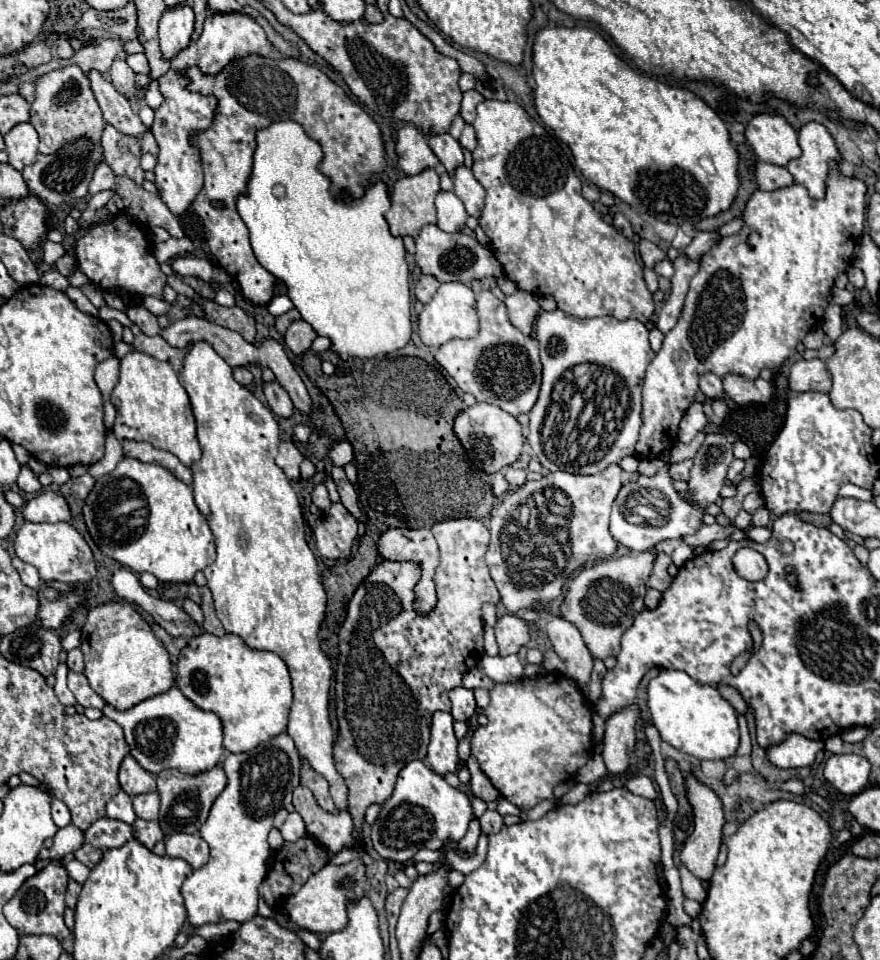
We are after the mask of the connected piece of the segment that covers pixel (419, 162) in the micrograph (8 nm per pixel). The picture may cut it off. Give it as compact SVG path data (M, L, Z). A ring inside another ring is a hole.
M405 125L397 131L395 153L397 153L399 169L405 175L417 175L427 167L439 165L439 159L433 155L431 147L427 145L427 139L413 125Z

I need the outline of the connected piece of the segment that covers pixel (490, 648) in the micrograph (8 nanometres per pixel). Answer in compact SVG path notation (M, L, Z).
M484 627L484 653L489 656L498 655L498 645L495 641L495 637L490 637L490 627Z

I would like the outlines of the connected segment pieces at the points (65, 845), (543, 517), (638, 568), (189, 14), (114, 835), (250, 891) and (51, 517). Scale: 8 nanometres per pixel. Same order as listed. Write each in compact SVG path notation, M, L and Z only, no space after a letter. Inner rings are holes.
M67 825L55 833L55 843L51 849L41 849L37 861L49 861L55 857L65 857L67 853L75 853L83 845L83 831L75 825Z
M611 465L597 475L571 475L557 471L541 477L539 481L527 481L519 489L509 491L503 501L491 509L491 543L487 549L487 565L501 593L503 605L511 613L523 607L531 607L535 601L549 603L557 599L563 591L563 583L577 567L595 559L607 559L617 551L617 543L609 533L609 513L619 493L619 485L623 485L621 479L623 471L619 465Z
M651 551L607 559L583 569L571 579L567 597L561 605L561 615L581 631L583 641L595 659L607 659L619 653L623 631L633 623L635 615L643 611L645 581L651 573L653 559Z
M191 3L175 5L175 9L167 9L159 21L159 43L163 57L173 59L173 55L185 49L191 41L195 23L195 13Z
M103 817L95 821L85 831L85 841L97 849L115 849L133 839L133 827L111 817Z
M281 733L269 745L259 745L249 753L229 753L223 761L227 773L227 787L217 797L203 827L201 837L209 845L209 861L195 869L183 883L181 895L187 909L187 921L191 927L203 927L207 923L223 921L249 921L257 915L257 887L267 875L269 843L267 833L273 827L273 817L283 799L299 785L301 757L295 753L295 743L287 733Z
M43 491L27 501L23 509L23 517L25 521L35 521L35 523L41 523L41 521L57 523L57 521L69 521L71 509L61 493Z

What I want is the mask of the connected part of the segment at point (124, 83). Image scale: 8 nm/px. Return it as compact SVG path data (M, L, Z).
M115 59L113 65L111 65L111 71L109 71L109 79L111 83L115 85L115 89L119 93L123 93L125 97L129 99L135 99L137 95L137 89L135 89L135 73L133 69L127 65L125 59Z

